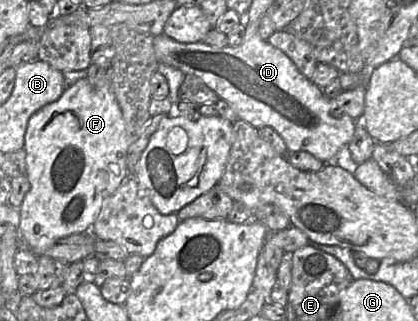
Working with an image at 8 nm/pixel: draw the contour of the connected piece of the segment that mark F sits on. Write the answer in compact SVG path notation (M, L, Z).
M87 77L79 79L67 86L58 100L34 113L28 121L23 147L29 190L20 206L22 248L29 248L39 256L61 238L90 231L101 212L103 201L128 176L128 148L125 121L108 79L102 87L94 87Z

